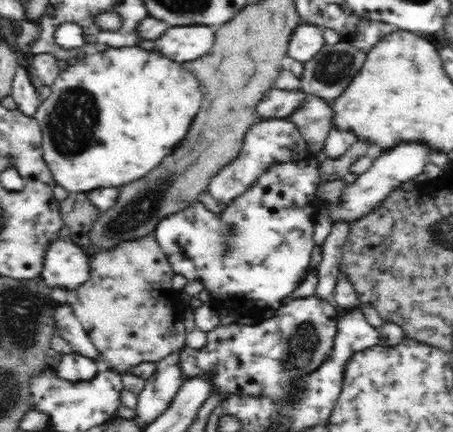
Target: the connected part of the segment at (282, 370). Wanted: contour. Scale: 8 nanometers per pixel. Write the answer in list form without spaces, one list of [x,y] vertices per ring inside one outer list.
[[[310,296],[290,301],[288,305],[281,306],[278,311],[272,310],[254,325],[234,323],[216,327],[216,329],[206,332],[208,342],[202,349],[191,349],[188,346],[182,348],[182,370],[185,374],[183,381],[194,375],[210,373],[212,370],[215,373],[214,391],[223,391],[225,395],[222,398],[239,391],[242,394],[264,393],[274,398],[291,396],[294,393],[294,381],[310,371],[316,371],[318,365],[328,357],[328,353],[334,345],[334,337],[336,337],[336,321],[338,321],[336,305],[330,305],[328,301]]]

